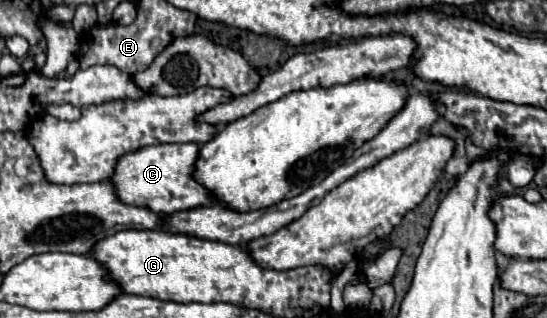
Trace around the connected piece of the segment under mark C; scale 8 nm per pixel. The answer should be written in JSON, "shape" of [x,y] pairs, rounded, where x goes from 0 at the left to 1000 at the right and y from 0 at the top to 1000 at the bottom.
{"shape":[[[314,450],[278,456],[230,481],[216,500],[201,575],[216,632],[245,651],[271,651],[285,676],[311,676],[318,664],[340,664],[391,638],[391,619],[351,563],[355,500],[362,494],[358,450]]]}

